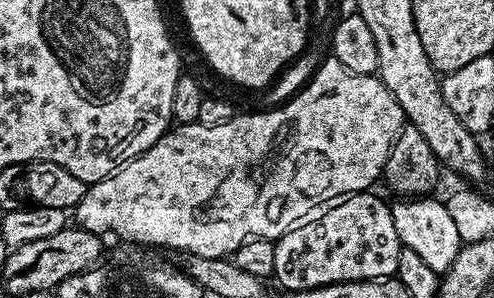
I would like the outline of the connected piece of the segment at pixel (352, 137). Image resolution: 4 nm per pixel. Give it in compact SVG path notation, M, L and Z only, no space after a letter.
M328 58L328 61L313 74L312 81L289 104L284 104L281 108L274 109L273 112L248 112L245 116L244 113L237 114L230 122L222 122L222 126L206 126L197 122L169 127L164 136L158 138L154 146L150 146L150 150L134 157L127 164L117 167L116 171L111 176L107 176L105 180L88 185L82 202L78 202L78 206L74 209L75 223L98 237L103 237L104 232L113 232L114 235L121 236L124 240L133 240L136 244L157 244L160 248L177 248L178 251L188 256L223 260L231 257L232 253L238 250L238 246L242 246L242 242L251 240L253 236L275 242L292 225L311 217L321 206L351 196L353 192L369 191L373 187L372 183L381 179L384 163L390 154L392 144L405 124L404 111L398 106L390 90L386 90L379 75L359 76L346 70L342 62Z

